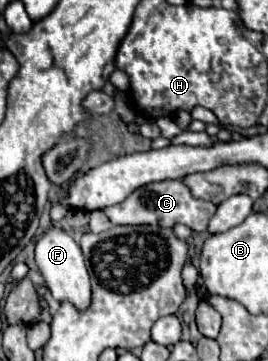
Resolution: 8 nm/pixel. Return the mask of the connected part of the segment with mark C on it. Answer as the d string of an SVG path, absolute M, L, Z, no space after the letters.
M159 181L149 183L139 189L135 189L123 203L105 207L103 213L113 225L161 225L161 227L173 227L177 223L183 223L191 227L193 231L205 231L209 225L209 219L215 213L215 205L209 201L195 199L189 189L181 181Z

